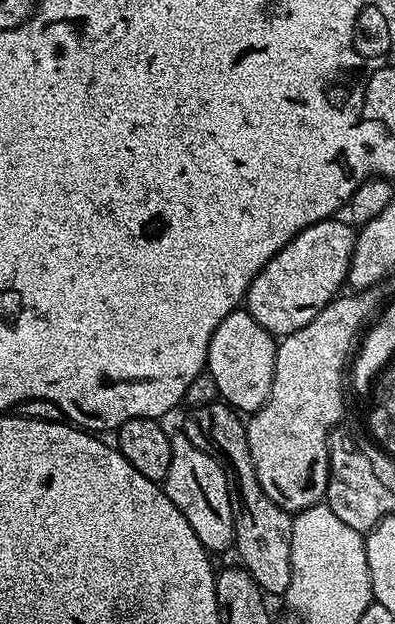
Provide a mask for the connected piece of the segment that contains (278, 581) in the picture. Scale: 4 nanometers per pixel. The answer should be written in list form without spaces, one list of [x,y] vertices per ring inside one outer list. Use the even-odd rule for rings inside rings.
[[[219,400],[207,406],[195,406],[186,418],[184,433],[196,448],[208,452],[222,463],[228,480],[228,492],[232,500],[234,517],[234,544],[238,550],[237,561],[250,573],[263,595],[285,595],[292,580],[292,524],[291,511],[280,508],[260,488],[256,480],[256,468],[248,452],[246,428],[239,411]],[[239,418],[239,419],[238,419]]]

